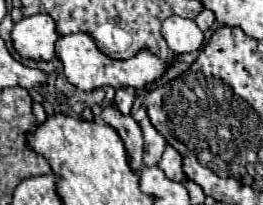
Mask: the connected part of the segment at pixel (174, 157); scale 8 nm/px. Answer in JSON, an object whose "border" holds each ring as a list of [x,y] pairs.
{"border":[[[167,146],[165,154],[163,154],[161,162],[159,162],[159,168],[165,172],[167,178],[181,182],[181,180],[185,180],[185,172],[183,172],[183,162],[181,160],[183,160],[181,154],[173,146]]]}

